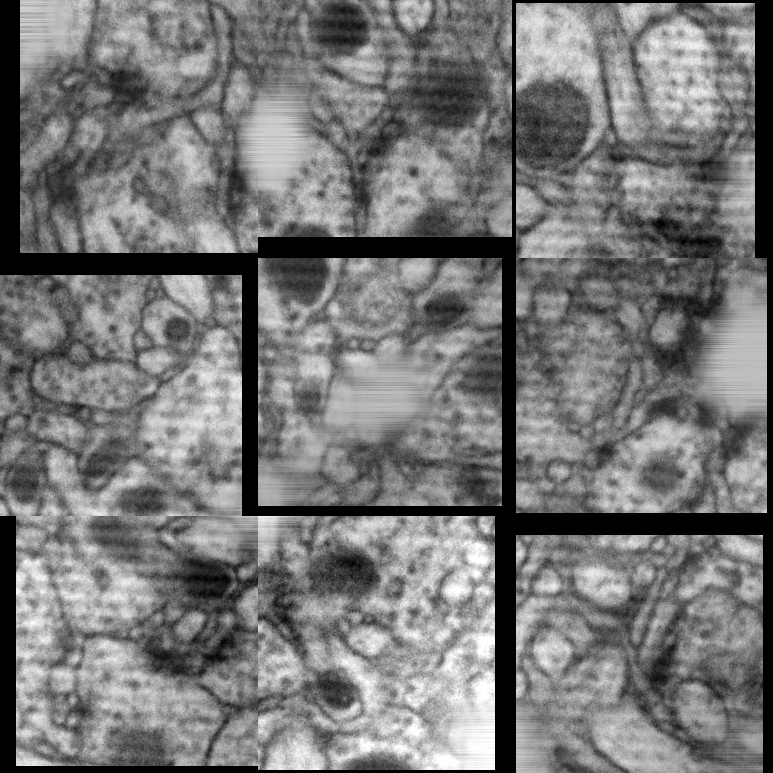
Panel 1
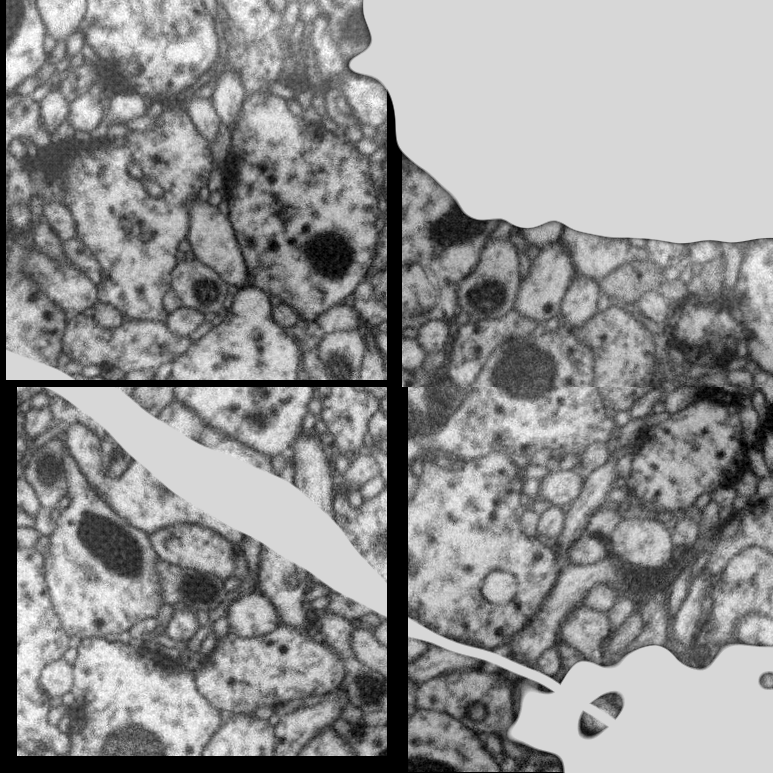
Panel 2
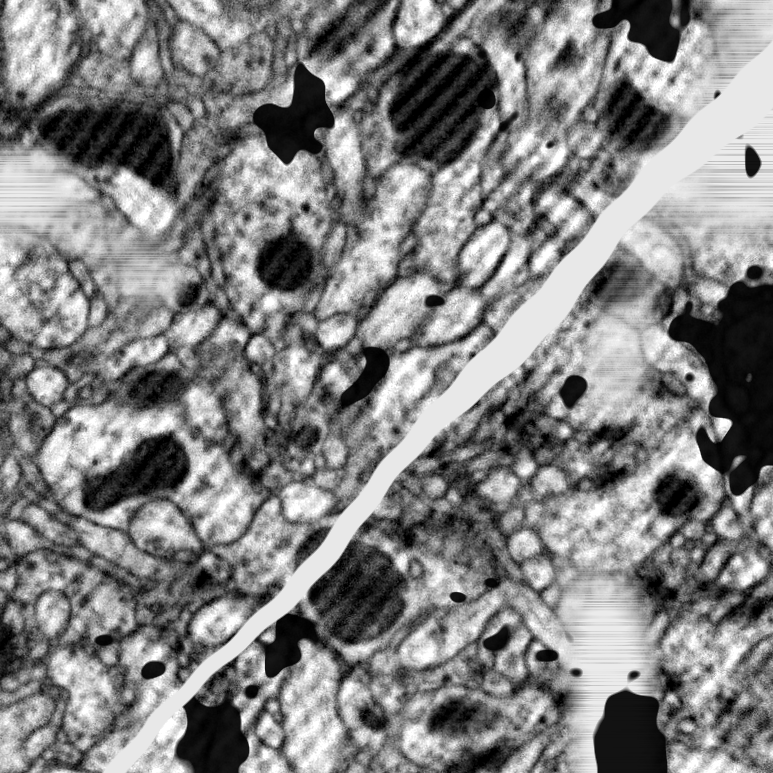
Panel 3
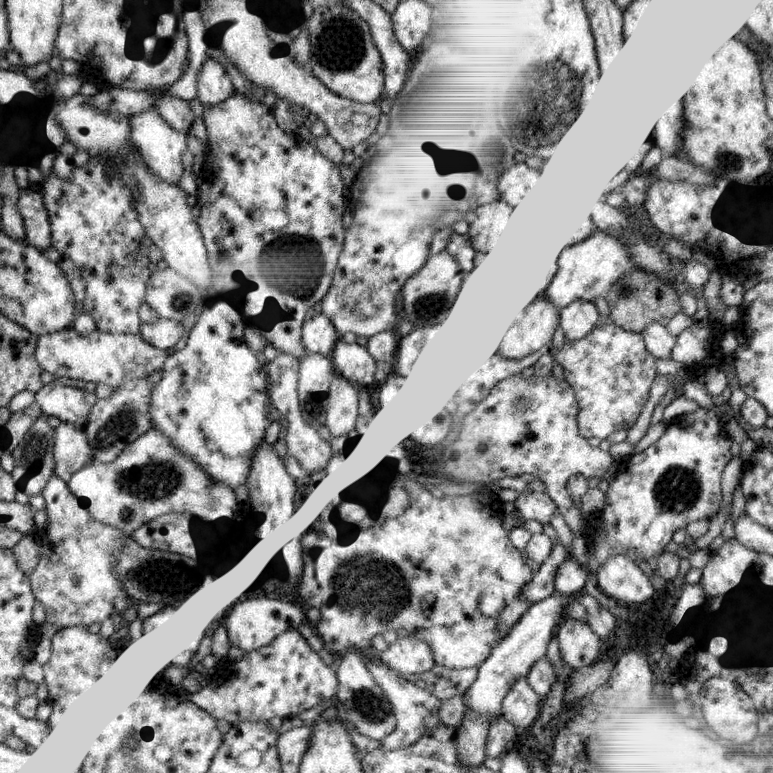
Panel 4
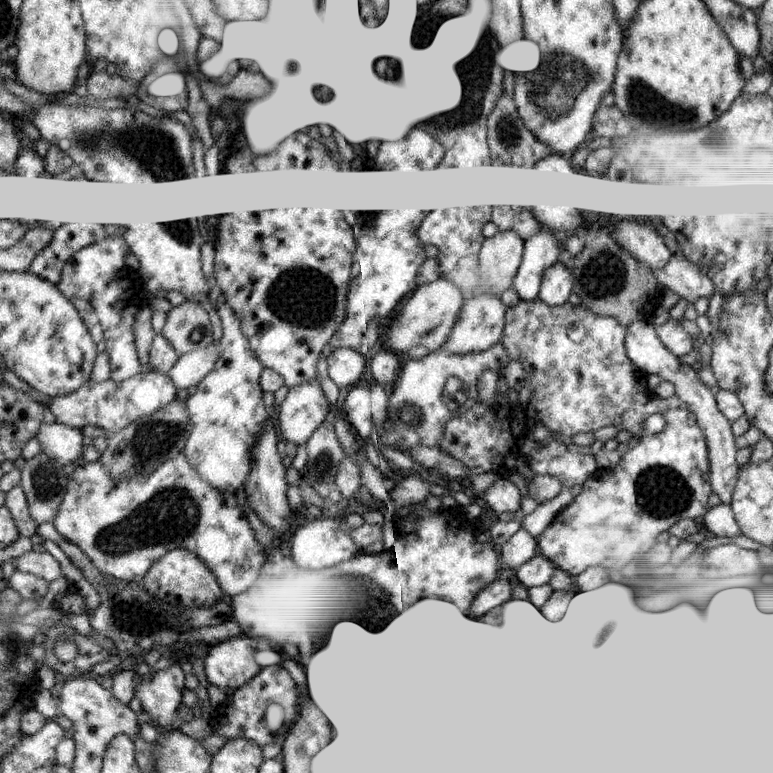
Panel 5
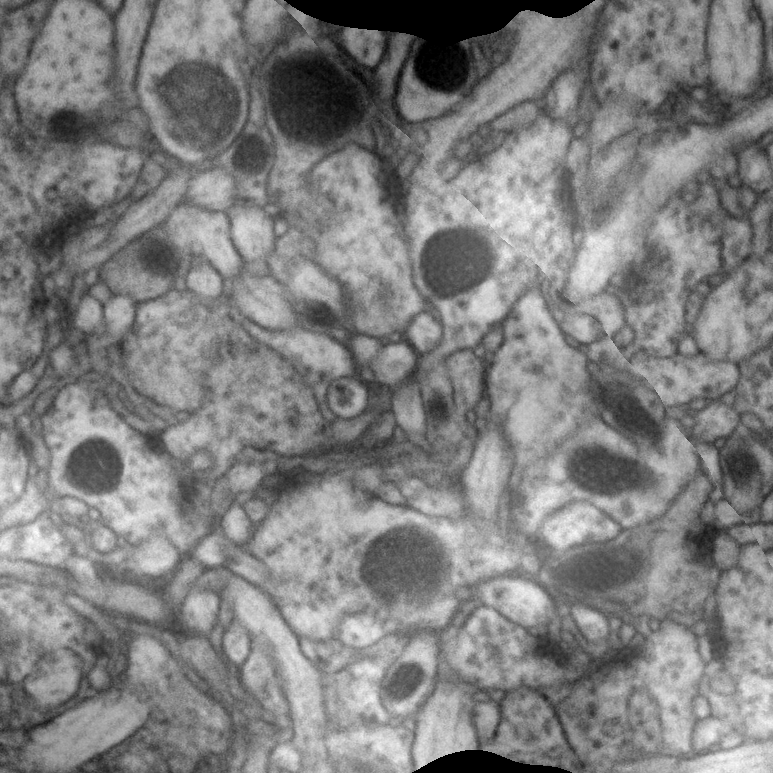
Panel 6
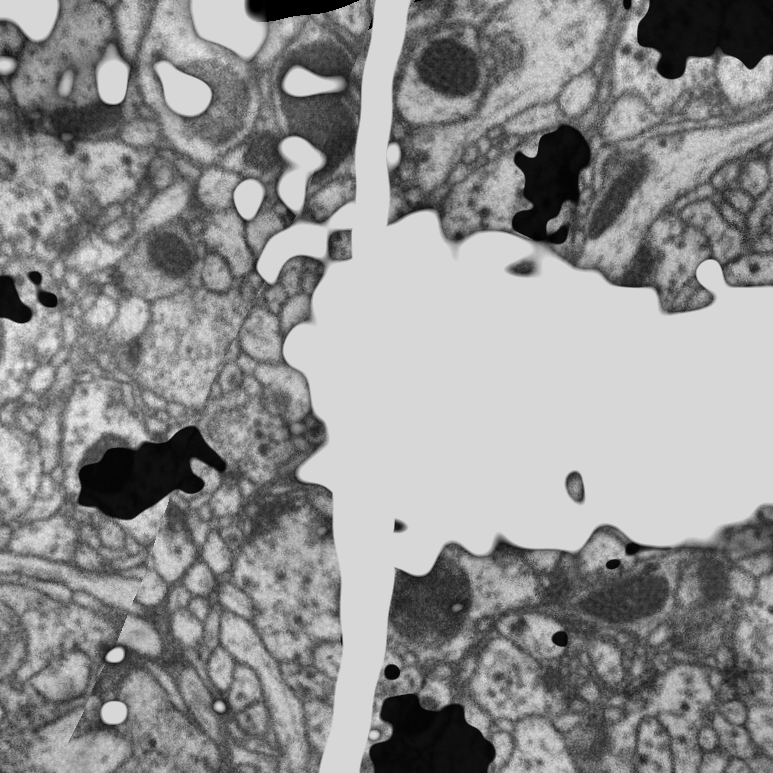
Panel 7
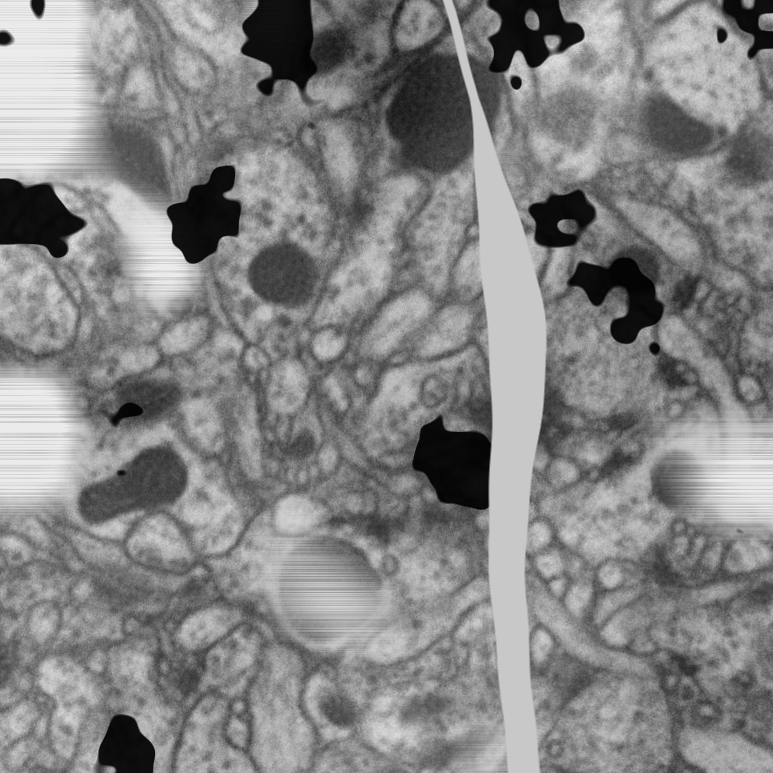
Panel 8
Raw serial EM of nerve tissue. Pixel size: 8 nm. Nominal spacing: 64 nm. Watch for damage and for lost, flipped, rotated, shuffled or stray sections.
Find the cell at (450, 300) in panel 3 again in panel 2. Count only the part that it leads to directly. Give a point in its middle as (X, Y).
(541, 295)

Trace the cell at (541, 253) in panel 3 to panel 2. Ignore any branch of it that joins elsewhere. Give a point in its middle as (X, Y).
(580, 305)

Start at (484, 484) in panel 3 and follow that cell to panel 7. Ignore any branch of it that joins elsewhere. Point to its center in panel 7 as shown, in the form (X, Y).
(226, 500)

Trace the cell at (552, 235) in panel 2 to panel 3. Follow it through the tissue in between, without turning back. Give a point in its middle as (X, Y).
(481, 256)

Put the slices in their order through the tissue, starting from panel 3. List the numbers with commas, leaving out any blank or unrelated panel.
3, 8, 5, 7, 6, 4, 1, 2

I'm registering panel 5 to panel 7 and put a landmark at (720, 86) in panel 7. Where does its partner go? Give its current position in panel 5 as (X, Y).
(76, 65)

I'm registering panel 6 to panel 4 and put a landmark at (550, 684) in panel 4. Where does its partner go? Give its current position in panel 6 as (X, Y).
(228, 656)

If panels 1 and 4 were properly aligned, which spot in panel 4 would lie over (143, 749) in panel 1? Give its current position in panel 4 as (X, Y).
(142, 769)

